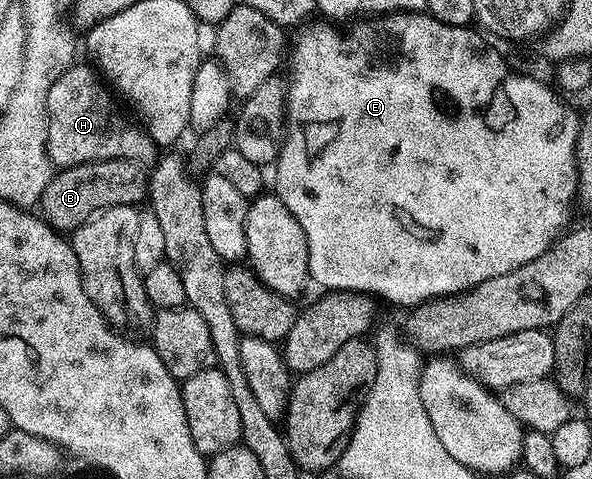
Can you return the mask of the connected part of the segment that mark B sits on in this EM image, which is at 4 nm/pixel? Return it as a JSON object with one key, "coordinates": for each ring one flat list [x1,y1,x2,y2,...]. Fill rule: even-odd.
{"coordinates":[[116,158,58,169,41,197,40,217,58,232,72,232,101,210,144,203,149,193,149,174,145,168,129,158]]}

